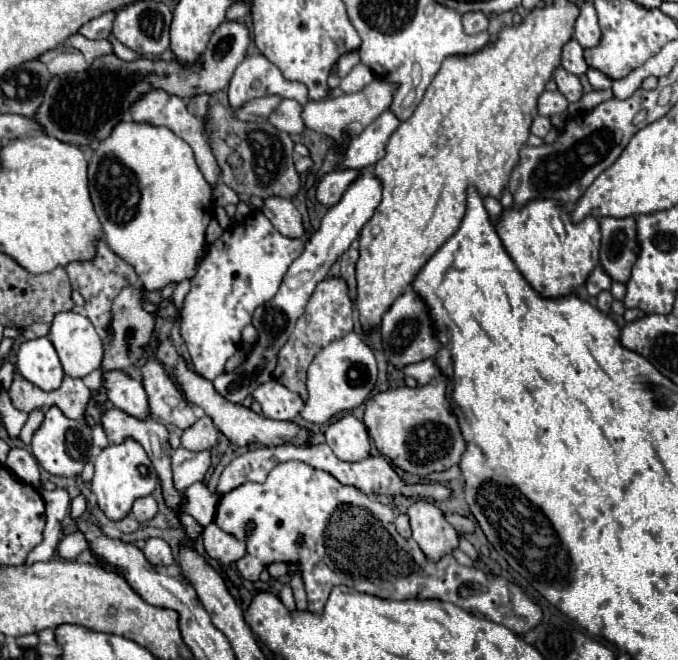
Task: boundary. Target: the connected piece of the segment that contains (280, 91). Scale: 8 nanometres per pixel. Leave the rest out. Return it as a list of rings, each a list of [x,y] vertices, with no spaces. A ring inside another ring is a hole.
[[[252,55],[246,57],[234,71],[234,77],[228,87],[228,99],[230,107],[238,109],[242,103],[266,97],[266,95],[278,95],[282,99],[294,99],[300,105],[308,101],[308,91],[302,83],[292,83],[282,77],[282,71],[270,63],[264,55]]]

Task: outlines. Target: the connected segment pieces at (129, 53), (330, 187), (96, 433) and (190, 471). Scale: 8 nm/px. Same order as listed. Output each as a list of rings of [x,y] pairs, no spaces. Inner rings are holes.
[[[110,35],[108,37],[110,39],[110,43],[112,43],[112,51],[122,59],[122,61],[132,61],[132,59],[136,59],[136,57],[140,57],[138,53],[134,53],[132,49],[128,49],[128,47],[124,47],[114,35]]]
[[[334,169],[322,175],[320,181],[316,183],[316,199],[326,207],[336,205],[344,191],[348,189],[348,185],[358,177],[358,173],[360,171],[356,169]]]
[[[88,417],[88,425],[90,425],[90,429],[92,429],[92,441],[94,441],[94,445],[100,447],[100,449],[106,449],[106,447],[110,445],[110,441],[108,441],[106,433],[102,431],[102,427],[96,425],[92,417]]]
[[[178,447],[172,451],[172,471],[174,471],[174,485],[178,491],[184,491],[192,483],[204,481],[210,469],[210,451],[188,451]]]

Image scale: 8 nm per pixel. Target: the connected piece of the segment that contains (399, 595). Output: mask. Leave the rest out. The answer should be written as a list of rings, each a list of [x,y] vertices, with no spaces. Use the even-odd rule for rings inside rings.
[[[298,461],[278,463],[264,483],[244,483],[234,491],[222,495],[214,523],[222,531],[246,543],[246,555],[236,561],[236,567],[244,579],[256,583],[258,575],[274,561],[288,563],[290,575],[300,573],[308,593],[308,611],[314,615],[320,615],[324,611],[326,599],[336,585],[346,585],[360,593],[394,601],[404,599],[450,601],[468,613],[482,615],[494,623],[508,627],[516,635],[526,635],[542,621],[542,609],[516,583],[500,575],[484,573],[476,567],[462,567],[452,555],[444,555],[438,561],[426,559],[426,555],[422,553],[422,549],[414,539],[402,539],[398,535],[398,531],[394,529],[394,511],[388,505],[382,505],[378,501],[372,501],[370,505],[368,495],[364,495],[356,487],[346,487],[338,483],[330,473],[312,469],[306,463]],[[250,521],[256,527],[250,535],[244,537],[244,527]]]

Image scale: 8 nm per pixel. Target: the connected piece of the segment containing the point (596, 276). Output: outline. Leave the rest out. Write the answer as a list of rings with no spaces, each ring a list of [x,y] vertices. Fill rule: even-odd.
[[[596,267],[594,271],[592,271],[592,275],[588,277],[588,281],[586,281],[586,291],[588,291],[588,295],[598,295],[600,291],[608,291],[610,289],[610,285],[612,285],[612,279],[604,273],[604,269],[602,267]]]

